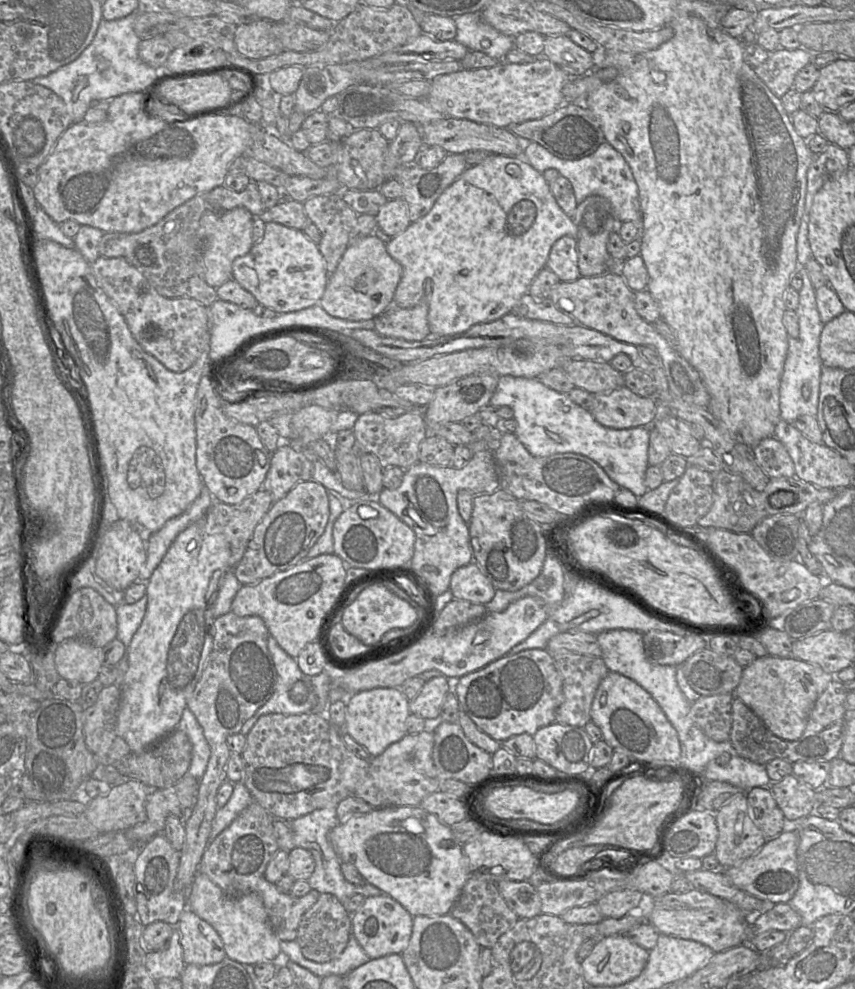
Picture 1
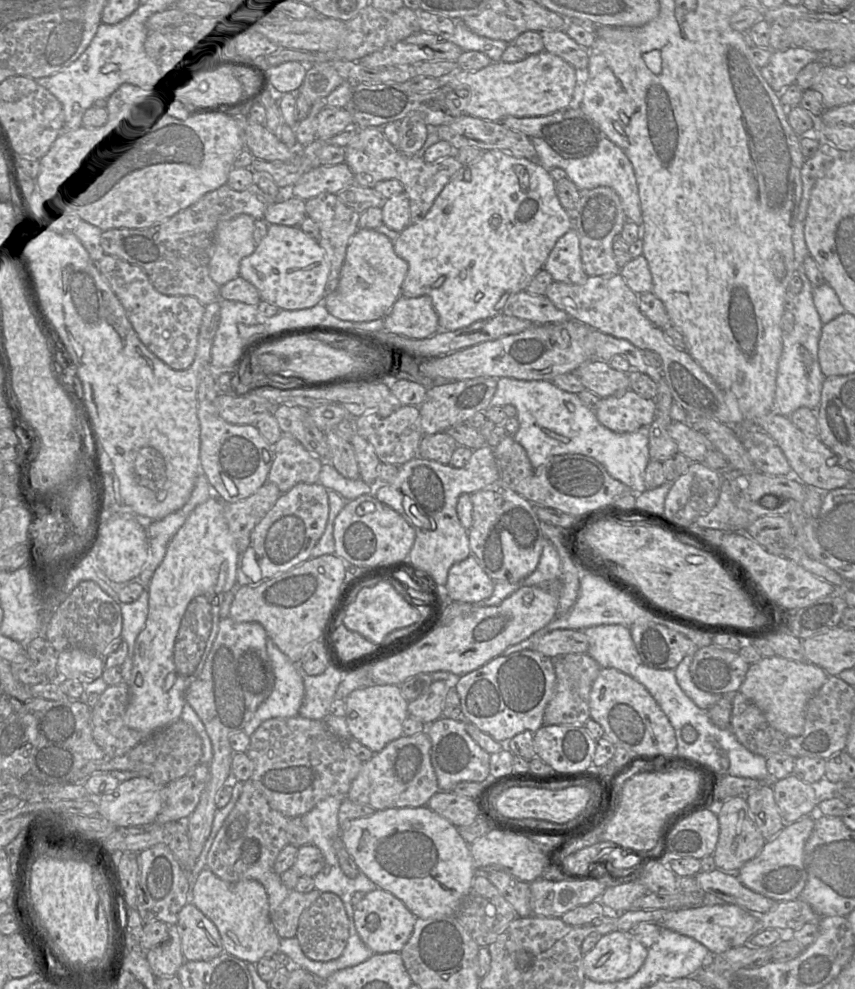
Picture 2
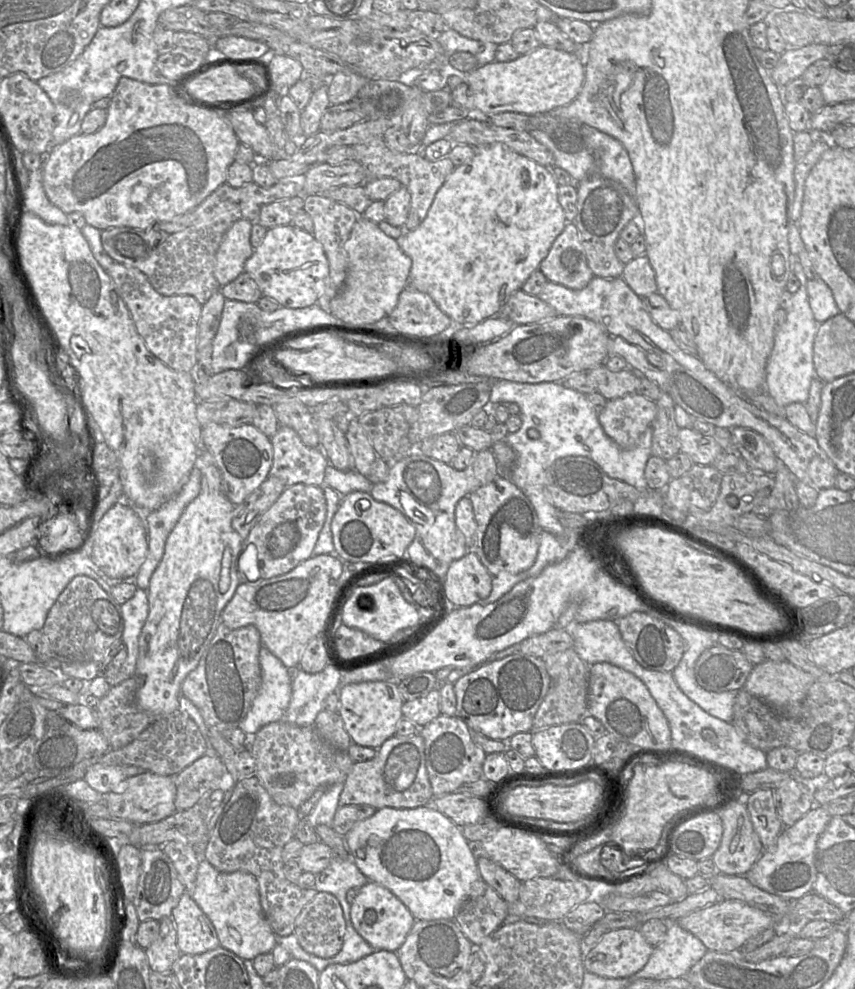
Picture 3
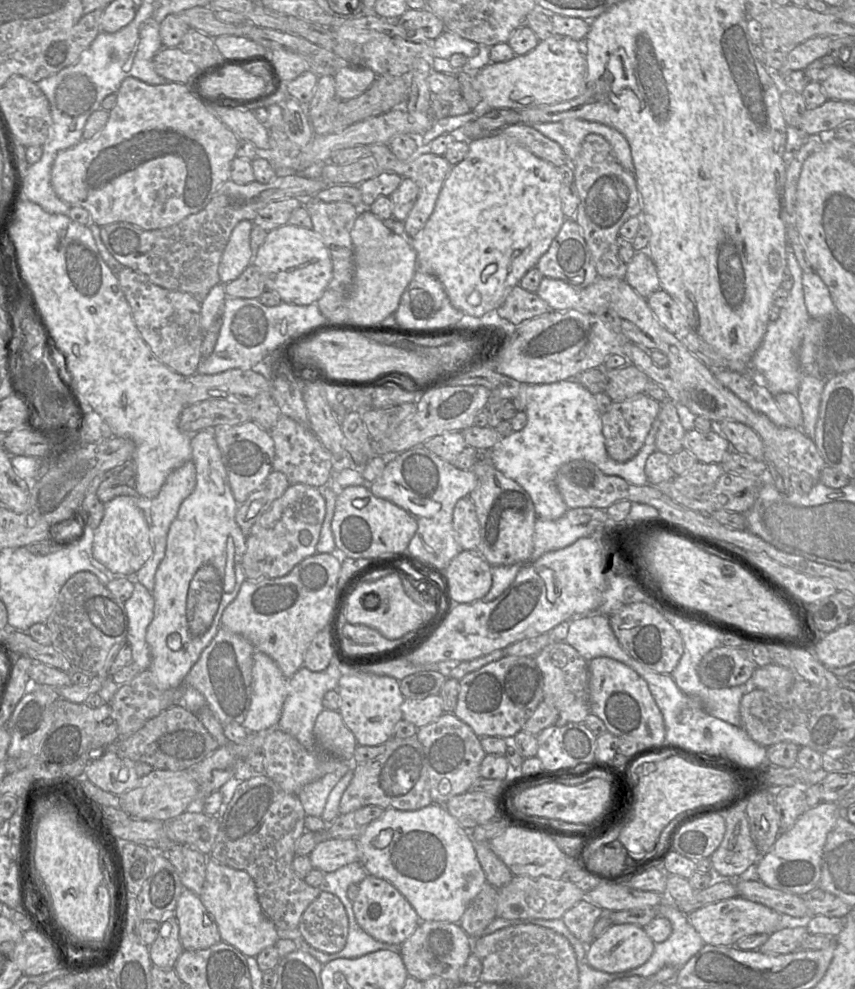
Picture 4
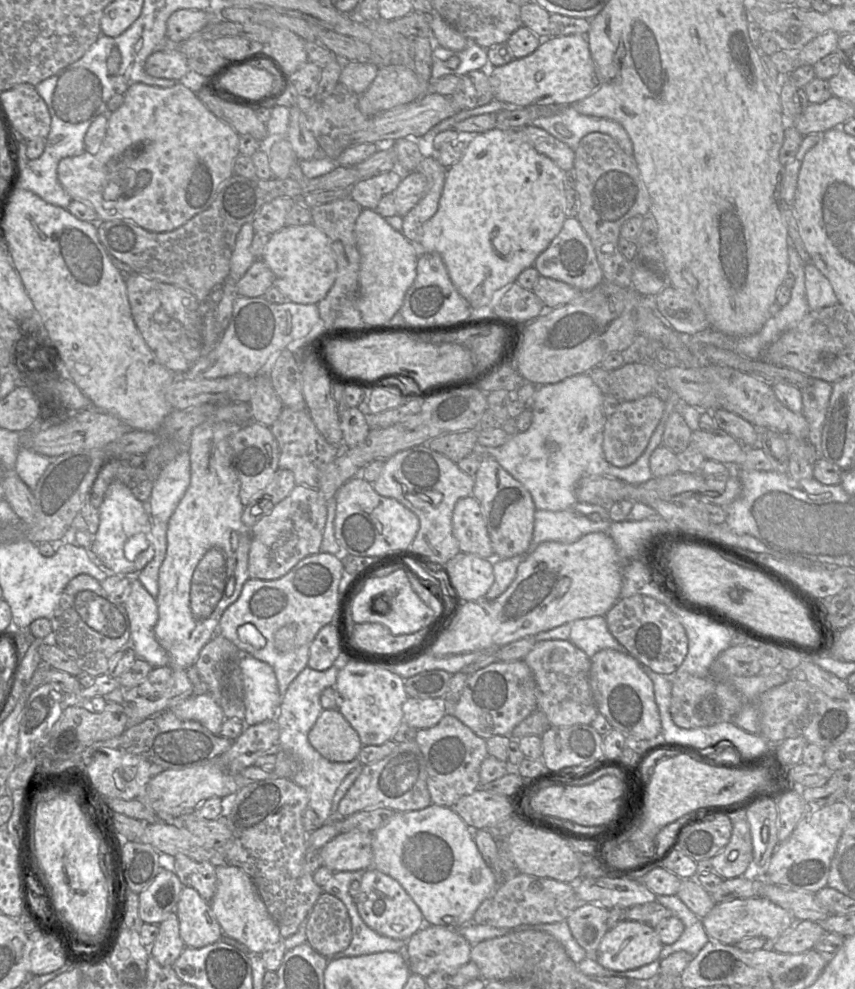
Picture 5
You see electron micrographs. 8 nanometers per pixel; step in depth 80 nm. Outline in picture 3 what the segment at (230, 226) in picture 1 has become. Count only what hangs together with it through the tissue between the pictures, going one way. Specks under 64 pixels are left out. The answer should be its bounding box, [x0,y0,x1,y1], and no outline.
[214,219,253,286]

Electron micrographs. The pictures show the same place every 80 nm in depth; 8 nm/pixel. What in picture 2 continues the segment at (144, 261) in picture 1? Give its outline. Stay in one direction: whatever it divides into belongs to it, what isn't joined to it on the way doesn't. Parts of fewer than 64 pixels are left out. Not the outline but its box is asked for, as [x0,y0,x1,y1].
[101,183,277,306]

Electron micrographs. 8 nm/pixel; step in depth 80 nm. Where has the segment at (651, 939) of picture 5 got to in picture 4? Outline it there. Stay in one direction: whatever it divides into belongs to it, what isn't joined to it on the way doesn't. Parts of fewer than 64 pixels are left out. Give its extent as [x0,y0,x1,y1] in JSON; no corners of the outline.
[585,924,655,972]

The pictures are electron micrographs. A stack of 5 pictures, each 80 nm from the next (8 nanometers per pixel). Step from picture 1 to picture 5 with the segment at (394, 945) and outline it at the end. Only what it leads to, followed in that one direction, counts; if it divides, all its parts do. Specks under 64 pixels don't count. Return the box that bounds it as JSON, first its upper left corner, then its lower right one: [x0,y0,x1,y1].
[354,868,427,940]

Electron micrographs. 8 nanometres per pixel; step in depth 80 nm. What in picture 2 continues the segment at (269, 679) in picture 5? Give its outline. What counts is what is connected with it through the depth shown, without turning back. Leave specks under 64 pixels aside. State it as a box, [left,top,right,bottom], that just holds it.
[243,637,304,736]

